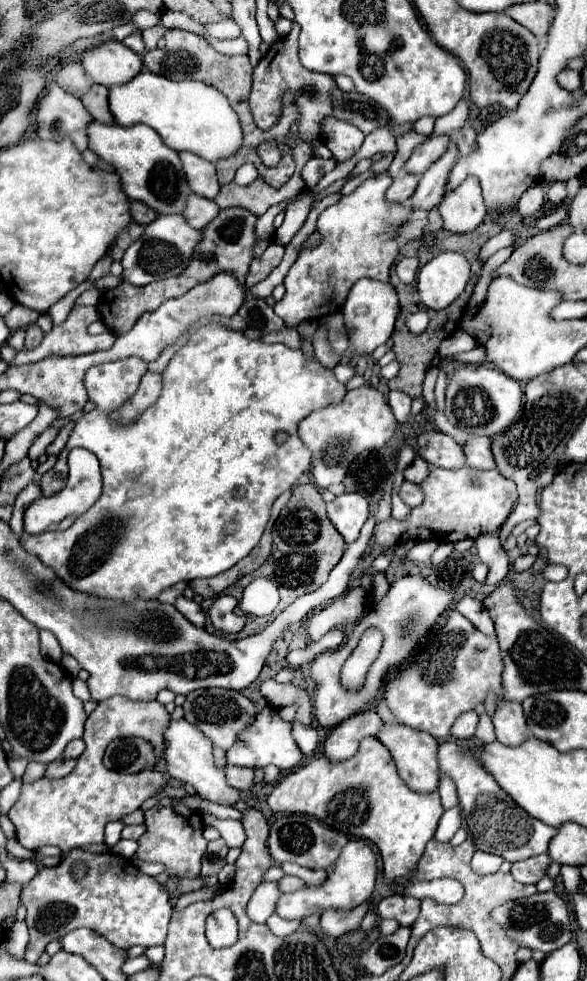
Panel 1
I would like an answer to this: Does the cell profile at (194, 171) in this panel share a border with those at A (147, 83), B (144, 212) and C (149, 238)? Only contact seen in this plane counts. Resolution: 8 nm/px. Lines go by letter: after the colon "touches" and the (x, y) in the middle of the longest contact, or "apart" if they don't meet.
A: touches (197, 155)
B: apart
C: apart

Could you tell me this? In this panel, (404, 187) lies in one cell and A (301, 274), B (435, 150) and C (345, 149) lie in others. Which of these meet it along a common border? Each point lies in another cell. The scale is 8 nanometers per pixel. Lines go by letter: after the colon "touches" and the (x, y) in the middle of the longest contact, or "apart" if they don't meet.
A: touches (390, 201)
B: touches (410, 173)
C: apart

